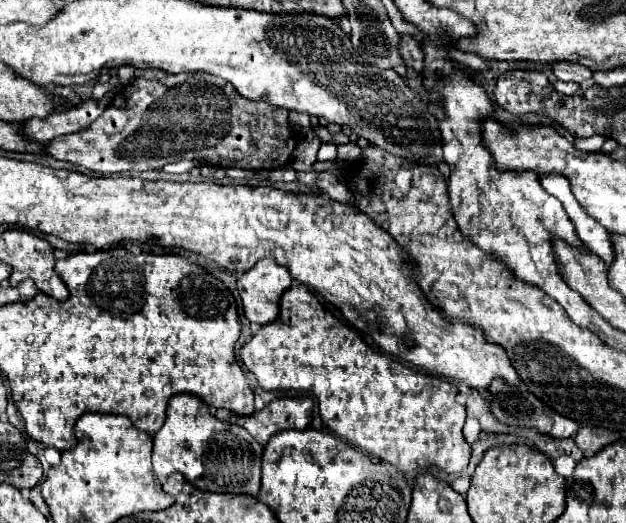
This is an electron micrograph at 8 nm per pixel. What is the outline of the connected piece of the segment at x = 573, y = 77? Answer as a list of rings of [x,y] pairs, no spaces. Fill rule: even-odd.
[[[556,62],[552,66],[552,72],[558,80],[564,80],[564,82],[582,82],[586,78],[592,76],[592,72],[580,64],[572,64],[572,62]]]

